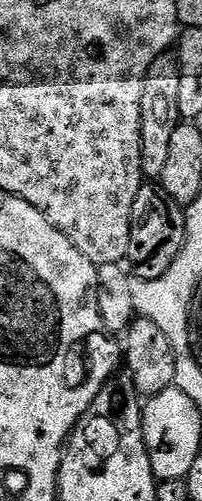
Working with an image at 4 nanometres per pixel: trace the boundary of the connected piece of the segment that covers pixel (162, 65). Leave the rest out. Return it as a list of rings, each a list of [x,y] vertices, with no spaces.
[[[167,52],[152,60],[152,68],[148,68],[148,76],[144,76],[144,96],[140,96],[140,168],[143,179],[161,179],[172,135],[181,121],[180,64],[173,53]]]

